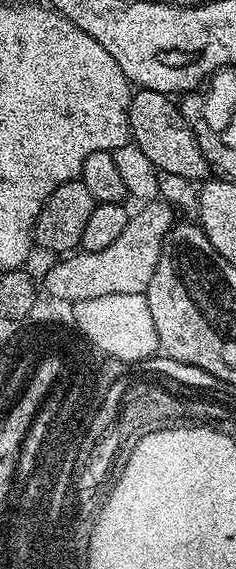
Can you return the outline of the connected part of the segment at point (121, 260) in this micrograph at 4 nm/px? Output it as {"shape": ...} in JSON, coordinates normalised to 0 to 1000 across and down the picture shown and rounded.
{"shape":[[[644,350],[631,360],[597,364],[581,374],[564,373],[542,383],[534,399],[517,404],[517,413],[500,413],[500,420],[483,420],[483,427],[466,427],[466,434],[449,434],[449,441],[398,441],[364,445],[352,441],[309,443],[301,448],[275,450],[246,466],[186,487],[186,501],[178,494],[178,508],[191,517],[208,513],[267,517],[267,522],[364,522],[419,515],[487,515],[508,518],[568,518],[572,515],[623,517],[636,490],[653,490],[653,469],[669,469],[669,455],[678,445],[695,438],[695,422],[712,417],[712,408],[729,404],[737,394],[737,367],[703,353],[682,350]]]}

